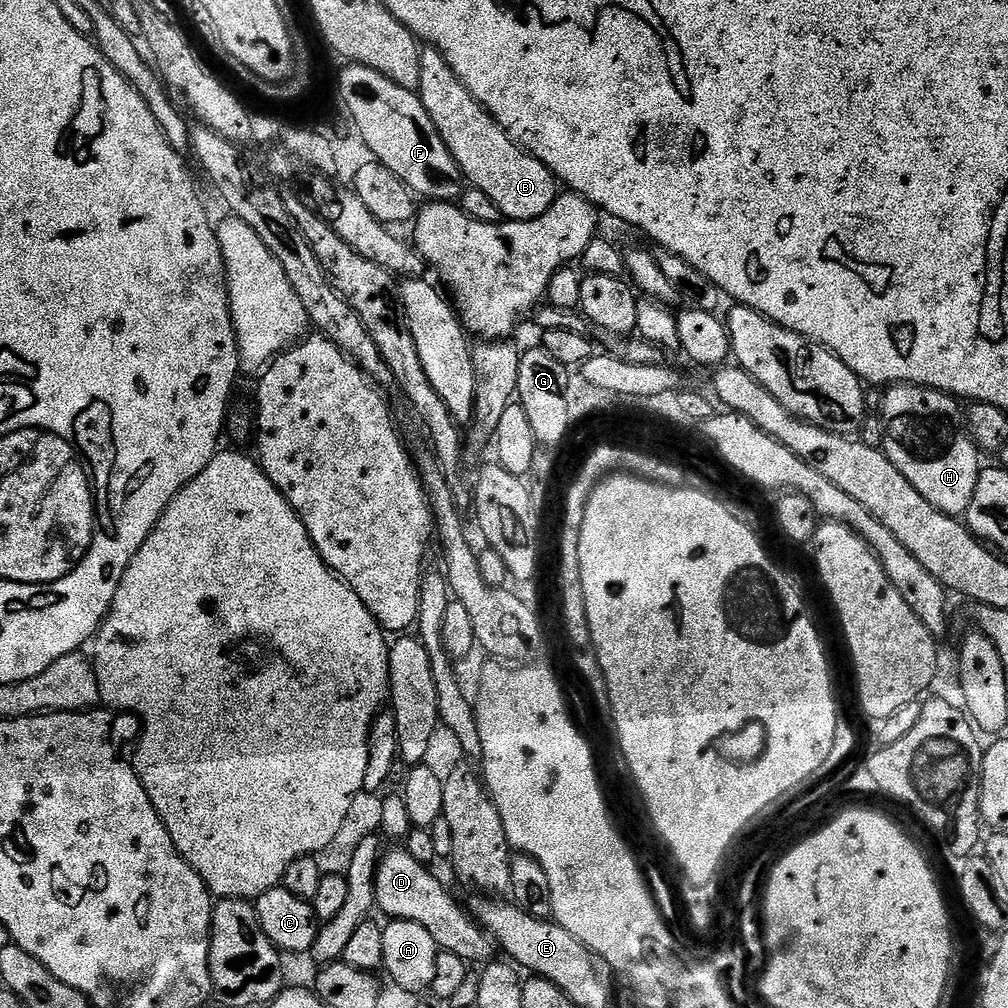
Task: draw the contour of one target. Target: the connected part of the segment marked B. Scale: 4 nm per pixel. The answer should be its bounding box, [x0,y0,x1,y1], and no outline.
[420,47,558,220]

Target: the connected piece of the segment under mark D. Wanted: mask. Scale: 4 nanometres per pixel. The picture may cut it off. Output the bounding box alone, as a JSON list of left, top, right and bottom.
[376,846,498,966]

